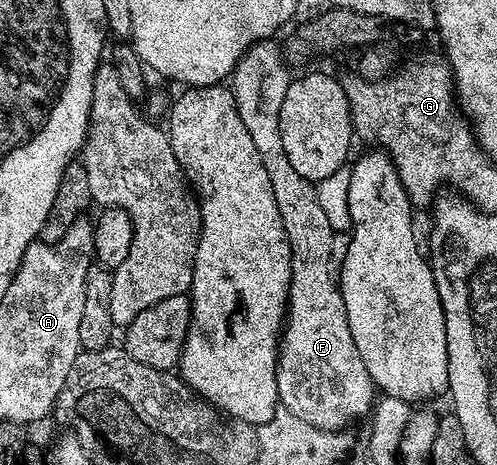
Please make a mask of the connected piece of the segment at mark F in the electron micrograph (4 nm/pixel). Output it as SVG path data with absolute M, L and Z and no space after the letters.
M264 41L255 43L252 47L247 48L247 52L239 58L239 63L235 66L235 70L229 76L229 90L235 99L237 105L237 113L241 113L241 121L245 125L245 129L249 129L249 138L253 140L253 146L257 148L257 153L261 153L261 165L265 165L265 173L269 173L269 185L273 185L273 197L277 201L277 209L281 209L281 221L285 225L285 233L289 237L289 245L291 246L291 280L289 281L289 293L287 294L287 314L281 332L281 342L279 345L279 360L277 361L277 393L279 394L279 403L282 410L293 413L293 417L301 417L301 421L305 421L314 427L320 427L326 431L338 431L351 425L354 419L359 419L368 414L372 410L373 404L377 399L377 388L375 382L369 377L369 369L365 369L365 361L361 361L361 353L357 353L357 345L353 345L353 333L349 333L349 317L345 317L345 301L341 297L337 286L336 276L333 274L333 263L331 267L331 238L333 232L329 225L329 220L325 218L325 213L321 209L321 205L317 202L317 193L315 192L315 183L309 179L303 179L301 173L297 173L297 169L293 169L289 157L285 157L285 145L281 145L281 129L279 128L279 118L281 117L281 101L285 101L285 93L289 89L293 78L292 72L287 72L288 66L285 64L284 54L281 47L275 44L275 41Z

